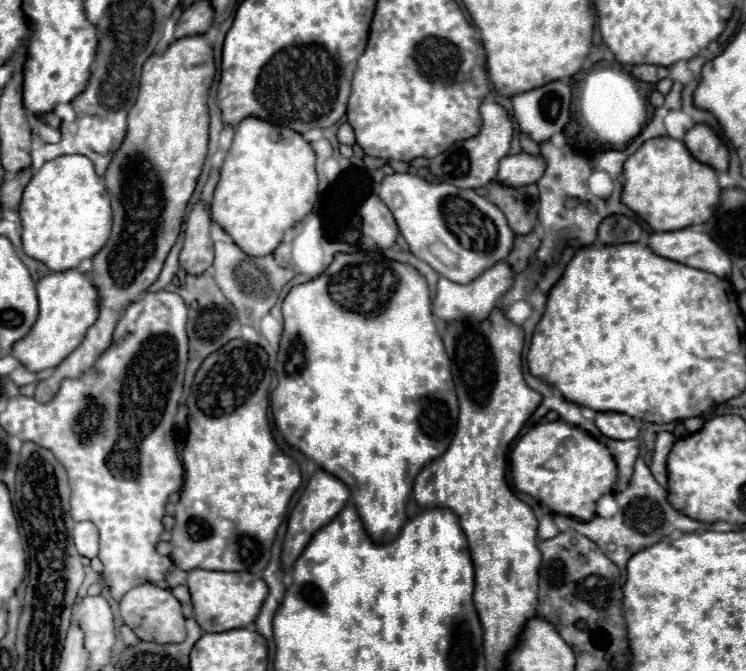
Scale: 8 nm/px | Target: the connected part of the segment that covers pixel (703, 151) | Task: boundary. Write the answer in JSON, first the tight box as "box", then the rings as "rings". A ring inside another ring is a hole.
{"box":[683,124,729,174],"rings":[[[695,124],[685,134],[683,142],[695,160],[711,166],[717,174],[723,174],[729,168],[729,150],[709,126]]]}

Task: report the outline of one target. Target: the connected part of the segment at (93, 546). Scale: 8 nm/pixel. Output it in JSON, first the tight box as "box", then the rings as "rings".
{"box":[73,522,99,558],"rings":[[[77,522],[73,530],[73,542],[77,552],[87,558],[95,558],[99,550],[99,532],[91,522]]]}

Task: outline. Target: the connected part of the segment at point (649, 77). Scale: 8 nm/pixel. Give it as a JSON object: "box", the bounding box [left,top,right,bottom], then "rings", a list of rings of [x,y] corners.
{"box":[631,64,659,84],"rings":[[[651,64],[633,66],[633,68],[631,68],[631,74],[633,74],[637,80],[651,82],[651,84],[655,84],[655,82],[659,80],[659,68],[657,68],[657,66],[651,66]]]}

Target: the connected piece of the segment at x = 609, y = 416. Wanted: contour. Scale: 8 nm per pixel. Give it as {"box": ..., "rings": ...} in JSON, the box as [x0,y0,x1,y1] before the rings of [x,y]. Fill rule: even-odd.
{"box":[595,412,639,440],"rings":[[[599,412],[595,418],[595,426],[601,430],[603,436],[613,438],[613,440],[631,440],[639,436],[639,428],[635,420],[627,414]]]}

